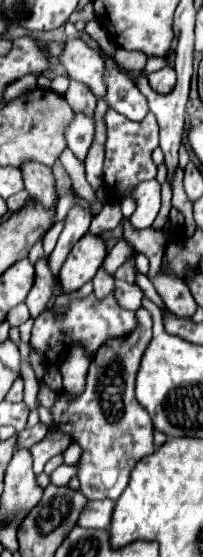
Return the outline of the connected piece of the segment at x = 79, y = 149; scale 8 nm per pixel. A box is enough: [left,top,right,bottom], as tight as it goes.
[66,112,96,160]

